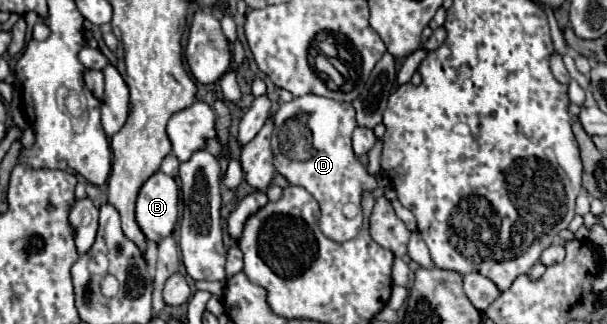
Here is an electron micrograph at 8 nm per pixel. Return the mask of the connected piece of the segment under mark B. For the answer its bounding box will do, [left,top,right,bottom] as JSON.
[135,170,179,242]

